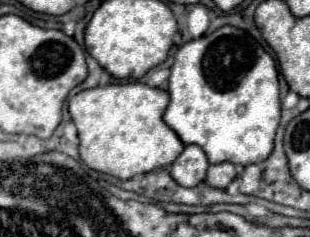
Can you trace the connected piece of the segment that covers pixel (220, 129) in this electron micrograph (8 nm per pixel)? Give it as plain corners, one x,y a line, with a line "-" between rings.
223,26
213,34
205,34
183,44
177,50
175,62
171,66
169,98
171,100
163,114
163,122
173,128
183,144
201,146
211,164
233,162
239,166
247,166
263,162
271,154
281,118
279,72
275,60
247,32
233,26

